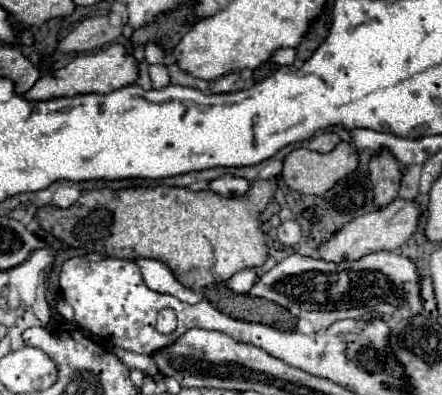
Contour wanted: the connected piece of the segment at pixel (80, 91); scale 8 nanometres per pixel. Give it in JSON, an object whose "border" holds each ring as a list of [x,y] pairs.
{"border":[[[112,45],[98,53],[80,55],[72,59],[66,67],[40,77],[34,83],[34,87],[24,93],[24,99],[48,101],[56,97],[76,97],[76,95],[86,95],[86,93],[112,93],[124,85],[134,83],[136,77],[138,77],[138,61],[122,45]]]}

